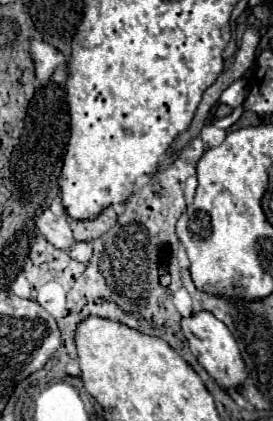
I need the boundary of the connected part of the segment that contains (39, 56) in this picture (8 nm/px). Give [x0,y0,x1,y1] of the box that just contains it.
[30,41,66,83]

